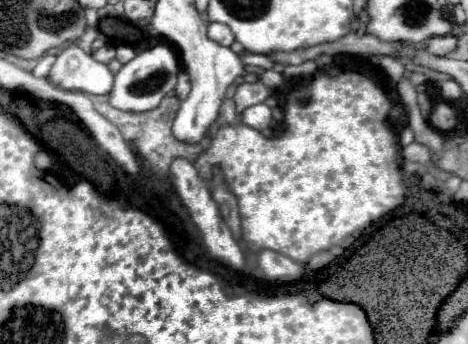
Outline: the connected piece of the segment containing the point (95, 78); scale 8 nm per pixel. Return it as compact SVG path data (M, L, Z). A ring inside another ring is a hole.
M66 47L50 69L54 85L66 91L84 91L90 95L108 95L114 85L114 73L108 65L98 63L80 47Z

